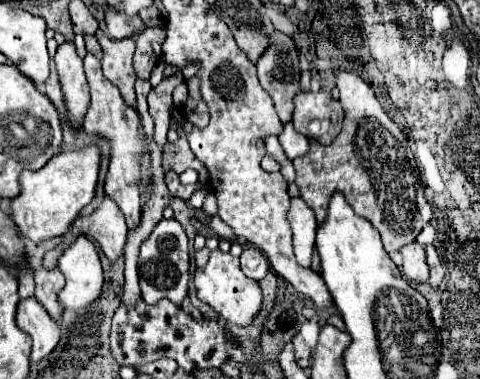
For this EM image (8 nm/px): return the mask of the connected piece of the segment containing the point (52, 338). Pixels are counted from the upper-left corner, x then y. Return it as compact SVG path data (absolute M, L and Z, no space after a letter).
M34 297L20 299L16 311L16 325L22 327L22 331L32 337L32 353L30 353L32 363L50 355L60 341L58 323L46 313L46 309Z

